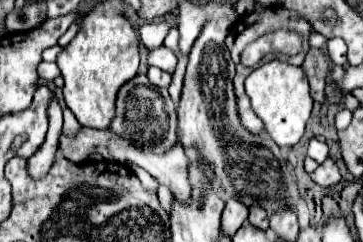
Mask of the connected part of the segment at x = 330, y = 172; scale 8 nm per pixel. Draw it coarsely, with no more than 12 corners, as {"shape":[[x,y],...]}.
{"shape":[[332,158],[316,168],[312,180],[330,188],[338,184],[340,170]]}

